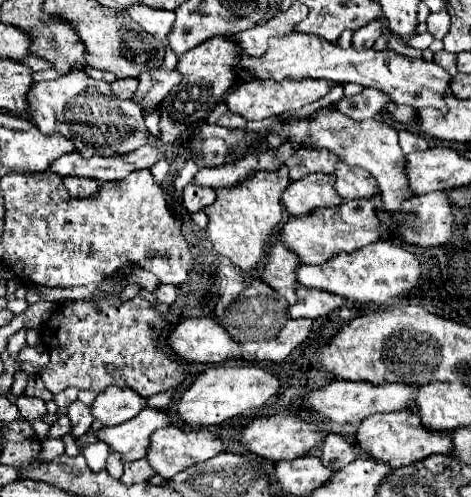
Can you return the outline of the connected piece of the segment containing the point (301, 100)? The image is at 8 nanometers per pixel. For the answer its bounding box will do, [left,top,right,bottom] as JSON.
[227,78,329,122]

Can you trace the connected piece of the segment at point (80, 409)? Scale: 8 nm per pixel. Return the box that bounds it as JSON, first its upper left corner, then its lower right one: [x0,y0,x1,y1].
[67,400,93,438]

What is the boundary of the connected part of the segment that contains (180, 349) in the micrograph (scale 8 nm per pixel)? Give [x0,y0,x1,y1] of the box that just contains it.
[167,318,241,364]

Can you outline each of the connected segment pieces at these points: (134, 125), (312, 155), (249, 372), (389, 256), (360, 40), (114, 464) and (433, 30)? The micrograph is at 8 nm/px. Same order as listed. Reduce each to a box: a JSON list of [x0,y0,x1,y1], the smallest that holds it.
[[27,72,149,158],[287,148,339,180],[177,364,279,430],[295,240,421,304],[353,20,383,48],[106,454,124,480],[427,10,449,40]]

